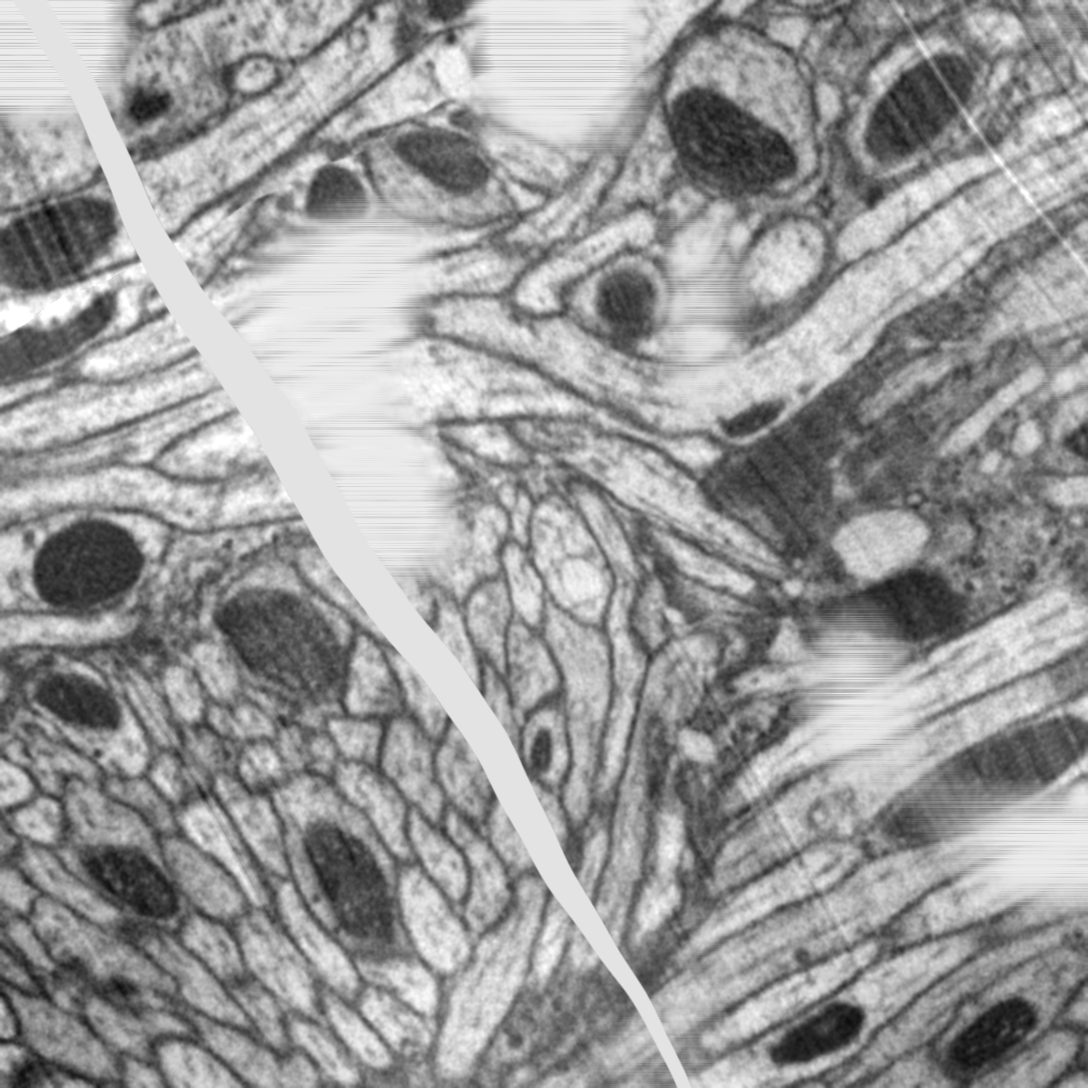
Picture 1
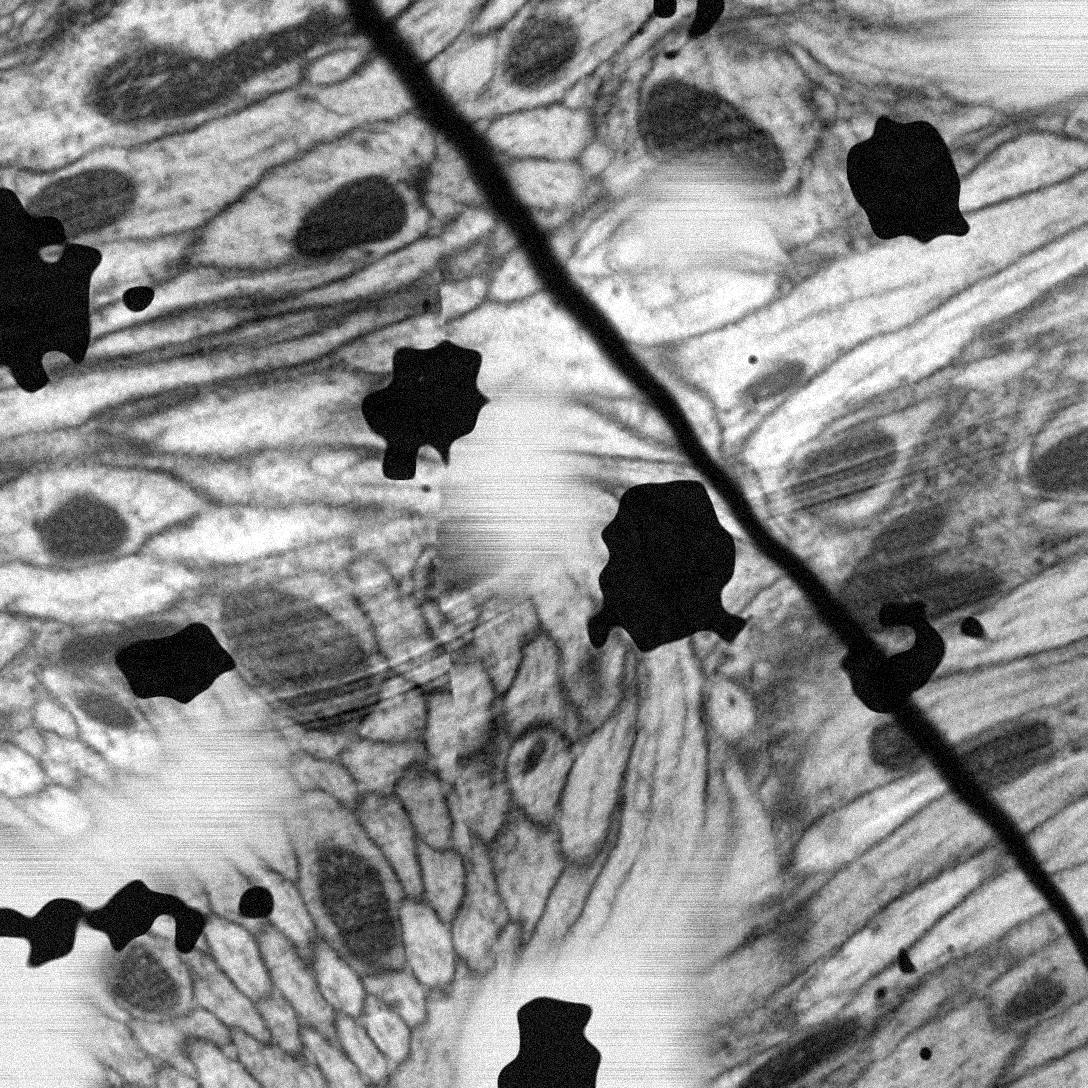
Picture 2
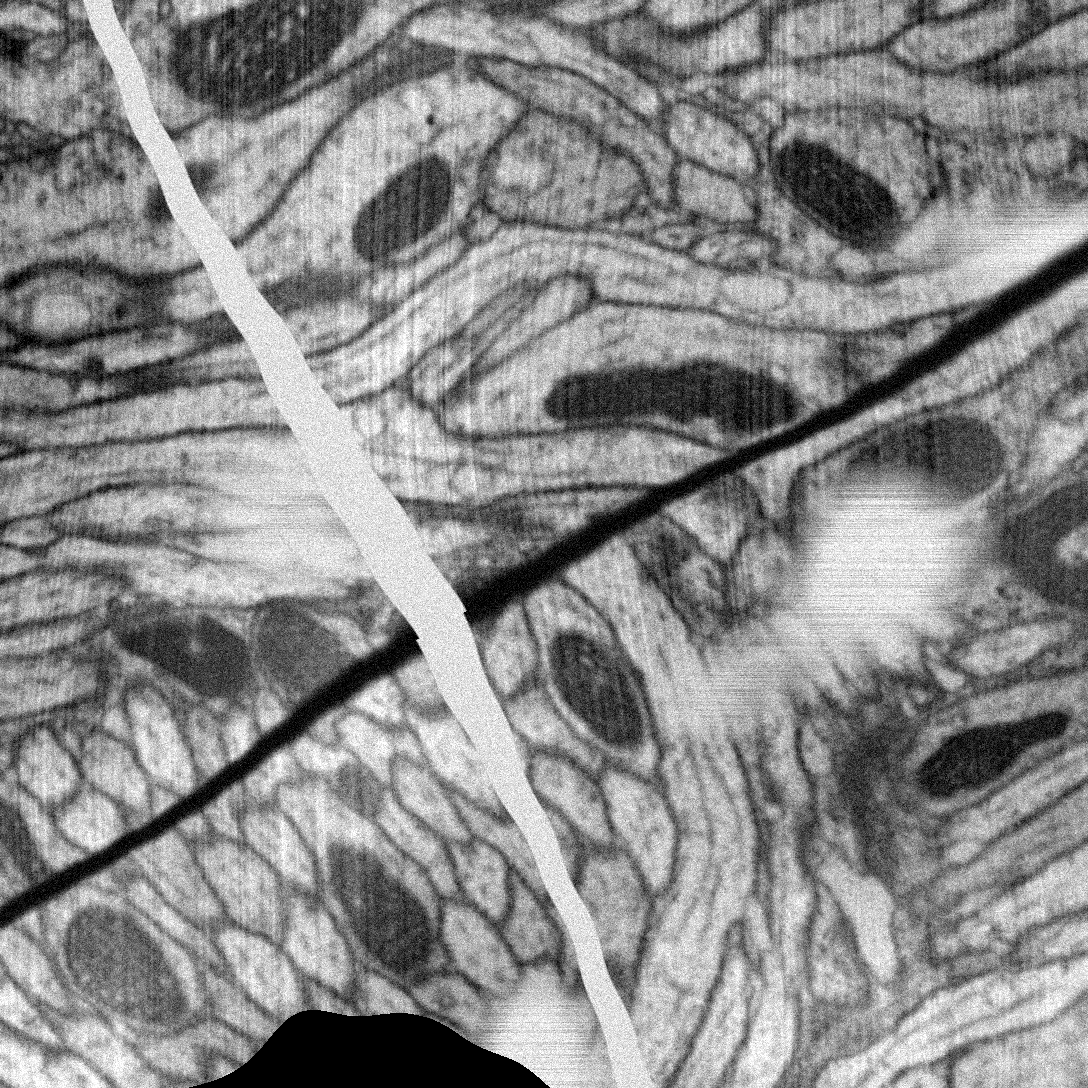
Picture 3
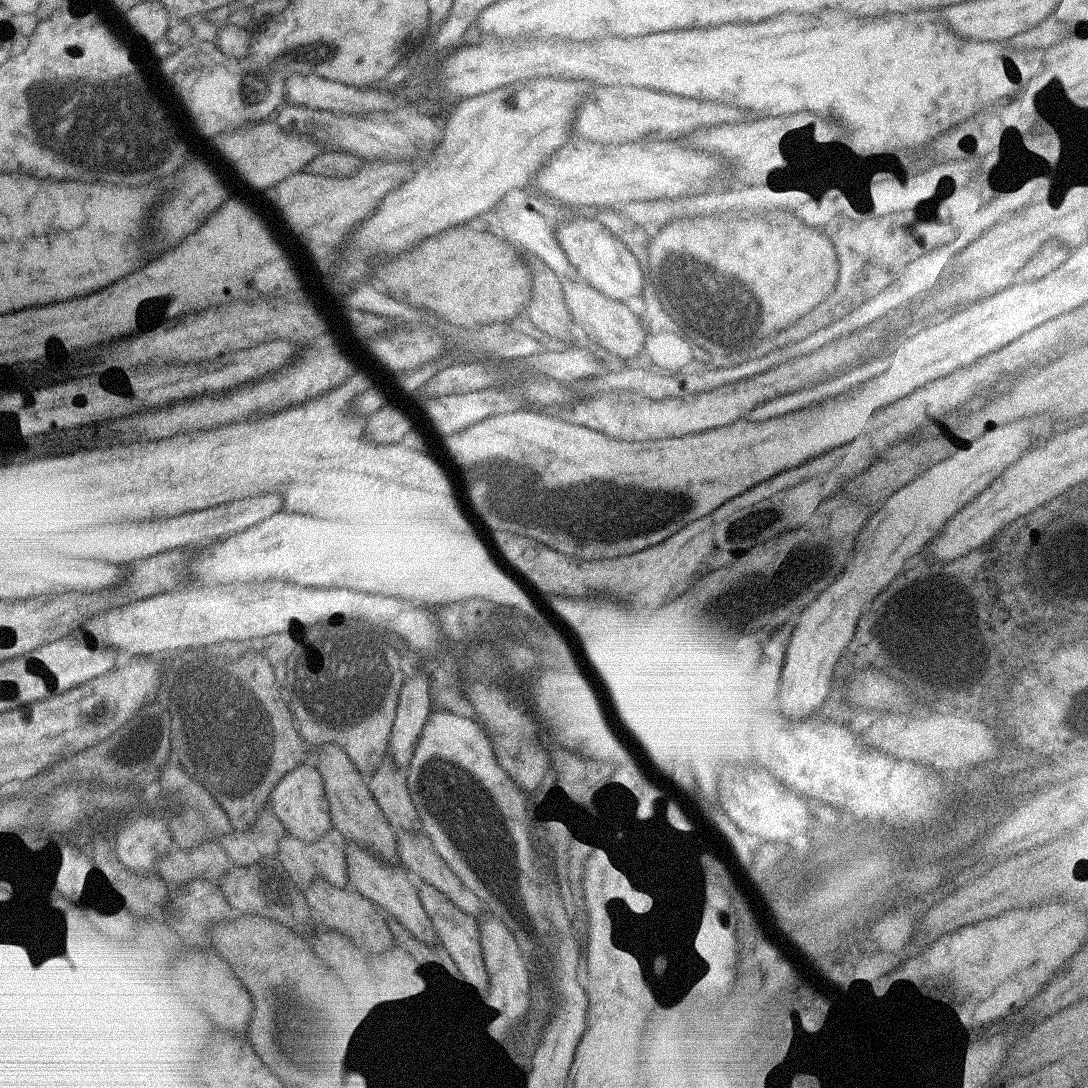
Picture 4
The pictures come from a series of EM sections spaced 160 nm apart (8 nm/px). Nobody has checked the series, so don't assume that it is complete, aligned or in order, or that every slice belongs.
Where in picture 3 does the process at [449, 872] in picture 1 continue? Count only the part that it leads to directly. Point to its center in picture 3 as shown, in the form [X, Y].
[483, 872]

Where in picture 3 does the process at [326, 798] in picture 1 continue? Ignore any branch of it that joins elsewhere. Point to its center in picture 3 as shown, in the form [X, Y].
[383, 904]

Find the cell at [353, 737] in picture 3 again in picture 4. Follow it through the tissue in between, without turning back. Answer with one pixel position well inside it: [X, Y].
[328, 858]

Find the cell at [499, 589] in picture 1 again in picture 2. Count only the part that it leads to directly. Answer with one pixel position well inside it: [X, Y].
[506, 631]

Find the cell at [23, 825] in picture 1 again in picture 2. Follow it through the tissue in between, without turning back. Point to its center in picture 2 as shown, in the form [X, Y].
[60, 811]

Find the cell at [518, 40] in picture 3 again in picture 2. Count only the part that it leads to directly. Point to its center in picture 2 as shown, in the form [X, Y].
[332, 69]

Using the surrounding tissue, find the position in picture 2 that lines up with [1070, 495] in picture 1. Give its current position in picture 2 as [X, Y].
[1010, 522]

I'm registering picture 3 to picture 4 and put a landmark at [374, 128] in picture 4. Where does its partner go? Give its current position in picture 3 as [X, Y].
[536, 27]

